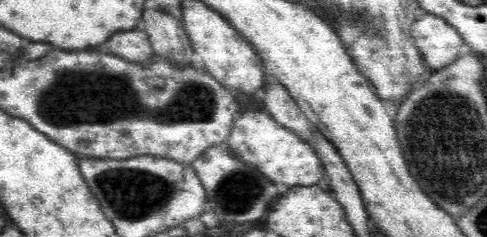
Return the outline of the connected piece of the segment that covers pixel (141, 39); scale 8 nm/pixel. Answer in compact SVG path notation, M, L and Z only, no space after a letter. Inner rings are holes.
M141 30L120 31L111 35L105 43L97 47L101 52L109 52L131 62L146 60L154 53L149 36Z

